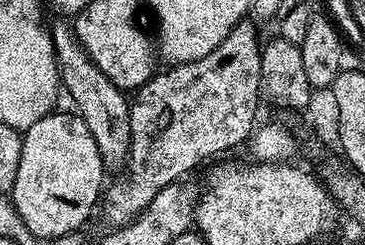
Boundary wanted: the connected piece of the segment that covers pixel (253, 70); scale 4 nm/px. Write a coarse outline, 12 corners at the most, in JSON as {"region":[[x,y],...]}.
{"region":[[239,22],[205,56],[134,91],[108,227],[242,147],[261,41]]}

